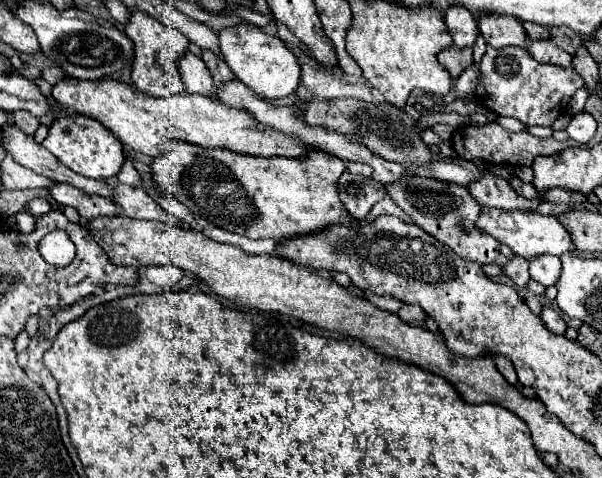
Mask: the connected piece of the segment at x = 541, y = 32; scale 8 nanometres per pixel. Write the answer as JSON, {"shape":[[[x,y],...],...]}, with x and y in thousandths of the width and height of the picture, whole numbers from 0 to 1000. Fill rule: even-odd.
{"shape":[[[869,48],[875,73],[882,86],[895,86],[895,82],[915,82],[915,69],[905,56],[895,56],[889,48]]]}

